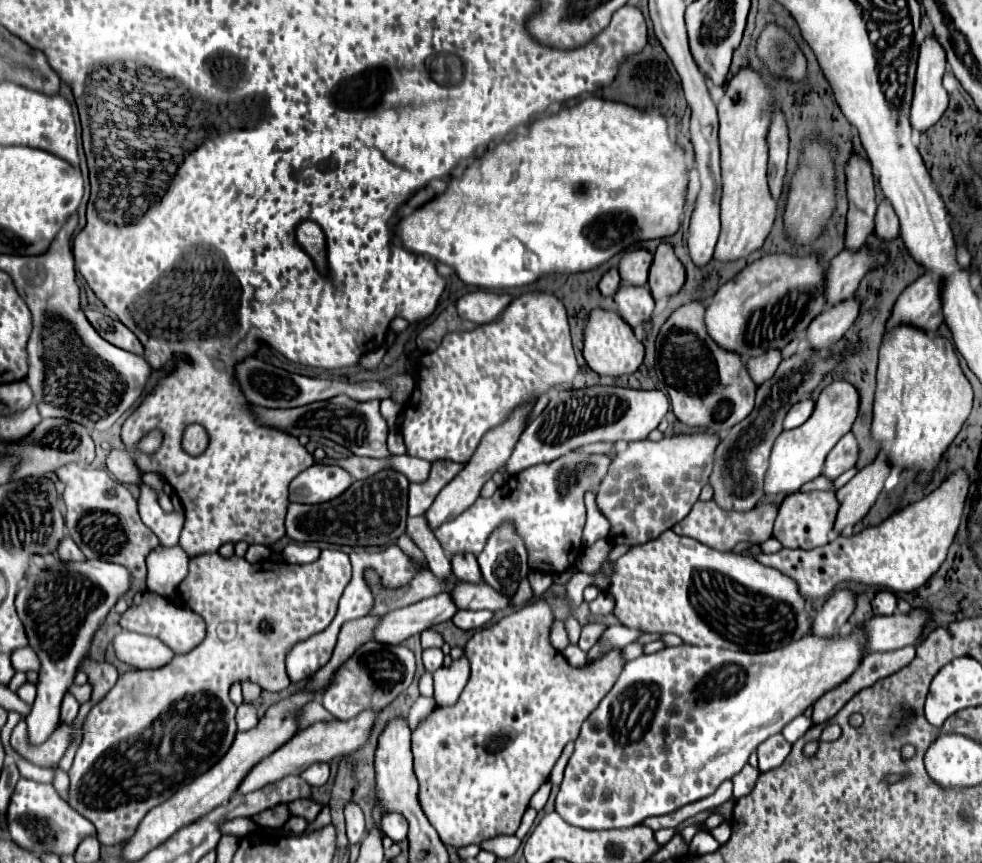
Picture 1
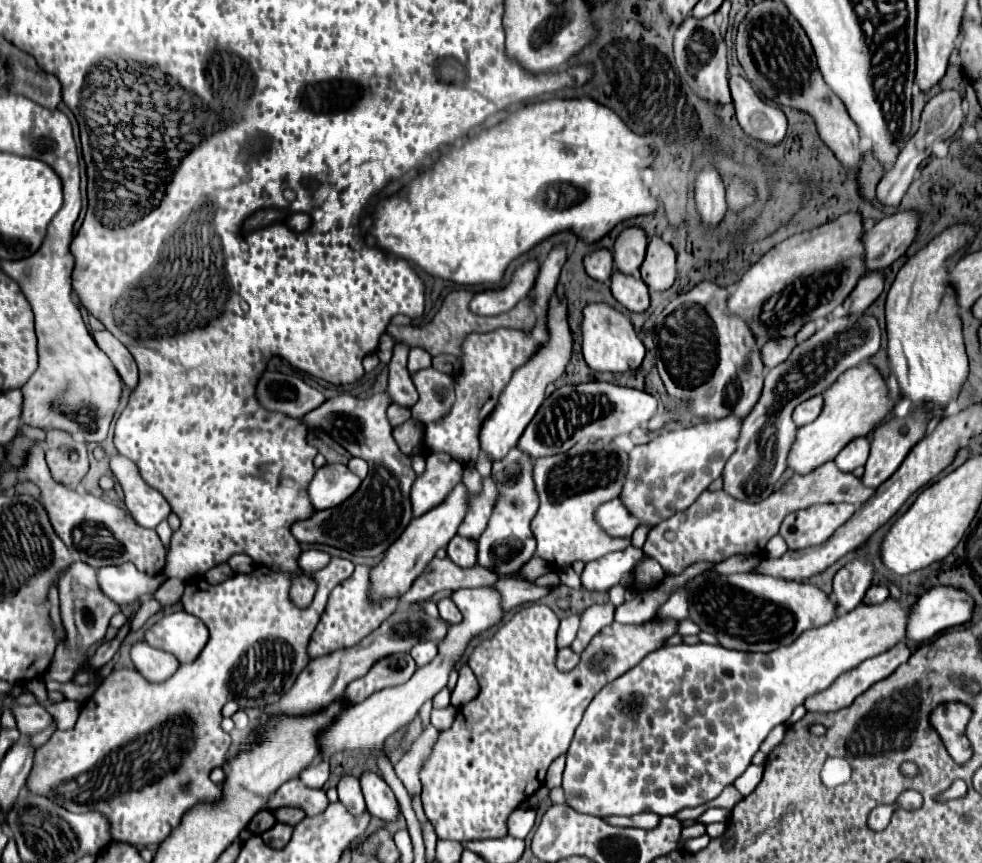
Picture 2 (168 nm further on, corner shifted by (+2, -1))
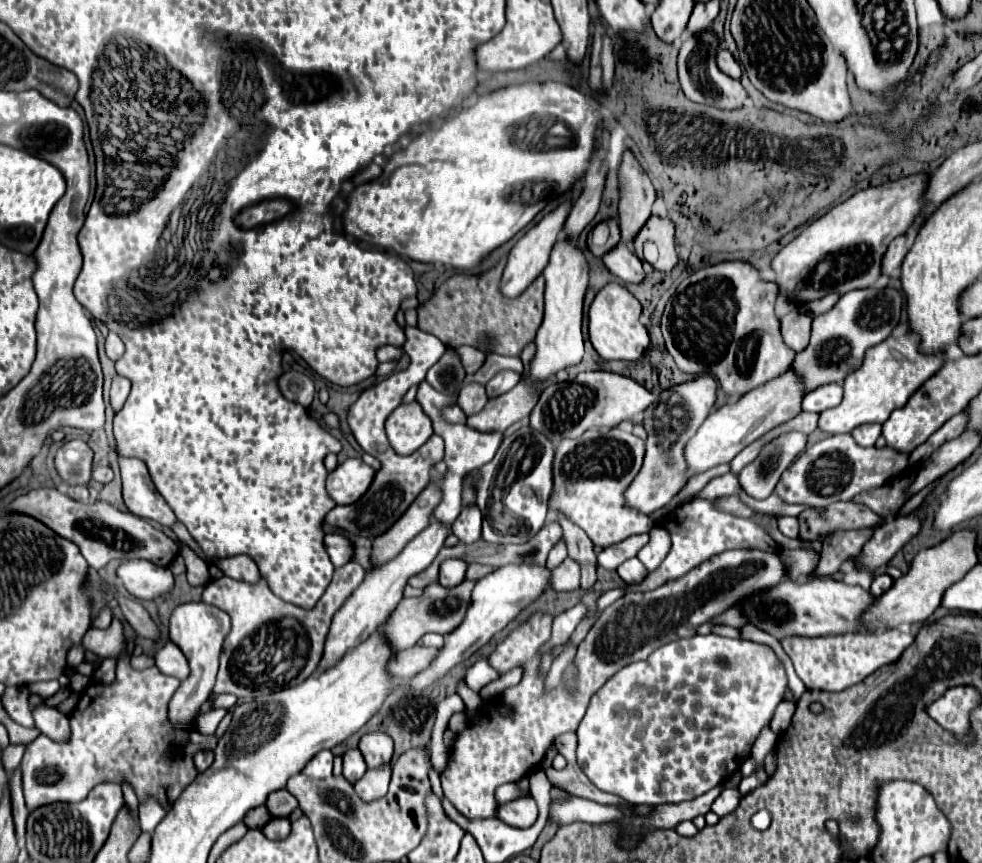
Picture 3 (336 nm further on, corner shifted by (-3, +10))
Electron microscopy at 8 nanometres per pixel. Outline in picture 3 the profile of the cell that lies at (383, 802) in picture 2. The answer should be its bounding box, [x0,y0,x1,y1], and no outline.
[359,733,393,767]

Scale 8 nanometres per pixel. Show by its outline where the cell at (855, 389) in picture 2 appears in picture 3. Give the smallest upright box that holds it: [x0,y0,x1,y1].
[819,331,943,433]

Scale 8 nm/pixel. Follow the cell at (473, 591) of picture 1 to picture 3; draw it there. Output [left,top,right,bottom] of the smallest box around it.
[551,557,581,591]

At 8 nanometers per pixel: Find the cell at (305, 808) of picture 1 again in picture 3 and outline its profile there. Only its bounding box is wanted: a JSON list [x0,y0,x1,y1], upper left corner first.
[265,789,297,817]

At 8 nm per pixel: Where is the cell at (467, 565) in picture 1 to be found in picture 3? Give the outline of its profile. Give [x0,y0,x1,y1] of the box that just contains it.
[453,505,481,543]

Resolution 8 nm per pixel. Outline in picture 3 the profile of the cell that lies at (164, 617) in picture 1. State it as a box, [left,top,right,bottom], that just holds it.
[169,603,231,725]

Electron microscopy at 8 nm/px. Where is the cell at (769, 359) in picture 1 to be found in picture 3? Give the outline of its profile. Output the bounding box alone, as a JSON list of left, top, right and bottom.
[781,309,811,353]

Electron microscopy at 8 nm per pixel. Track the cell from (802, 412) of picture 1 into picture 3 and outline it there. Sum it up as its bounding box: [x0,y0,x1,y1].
[803,383,843,413]

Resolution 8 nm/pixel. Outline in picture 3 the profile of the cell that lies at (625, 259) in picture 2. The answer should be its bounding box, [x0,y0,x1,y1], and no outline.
[617,149,655,245]

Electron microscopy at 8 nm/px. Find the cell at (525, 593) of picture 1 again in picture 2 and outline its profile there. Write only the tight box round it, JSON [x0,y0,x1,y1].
[520,556,552,582]

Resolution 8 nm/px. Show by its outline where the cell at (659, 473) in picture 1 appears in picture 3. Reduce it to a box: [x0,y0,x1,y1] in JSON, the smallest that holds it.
[685,369,803,473]

